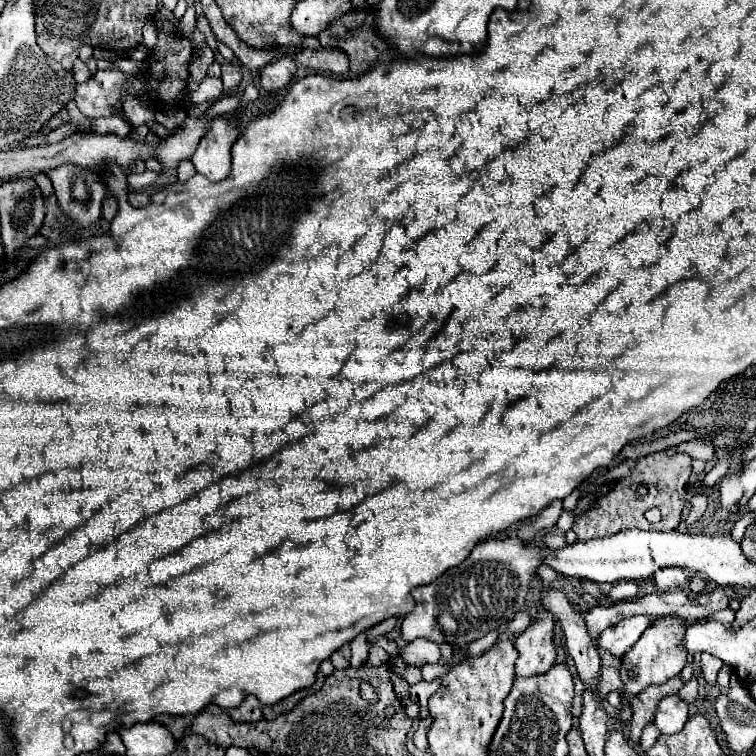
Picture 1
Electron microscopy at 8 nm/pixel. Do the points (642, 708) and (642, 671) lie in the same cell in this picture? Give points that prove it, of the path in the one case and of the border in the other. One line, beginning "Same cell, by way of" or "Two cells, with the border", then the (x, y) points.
Two cells, with the border (630, 723), (632, 718), (630, 699), (641, 694), (647, 686), (664, 684), (667, 680), (679, 676)

